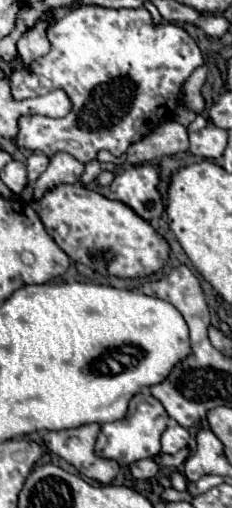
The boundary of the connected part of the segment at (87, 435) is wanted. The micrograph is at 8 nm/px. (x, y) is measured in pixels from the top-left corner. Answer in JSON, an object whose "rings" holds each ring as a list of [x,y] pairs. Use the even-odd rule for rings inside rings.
{"rings":[[[90,423],[78,429],[50,431],[44,435],[44,443],[52,453],[72,463],[82,475],[106,485],[116,477],[120,467],[116,461],[102,459],[94,453],[94,443],[98,433],[100,433],[100,425]]]}

